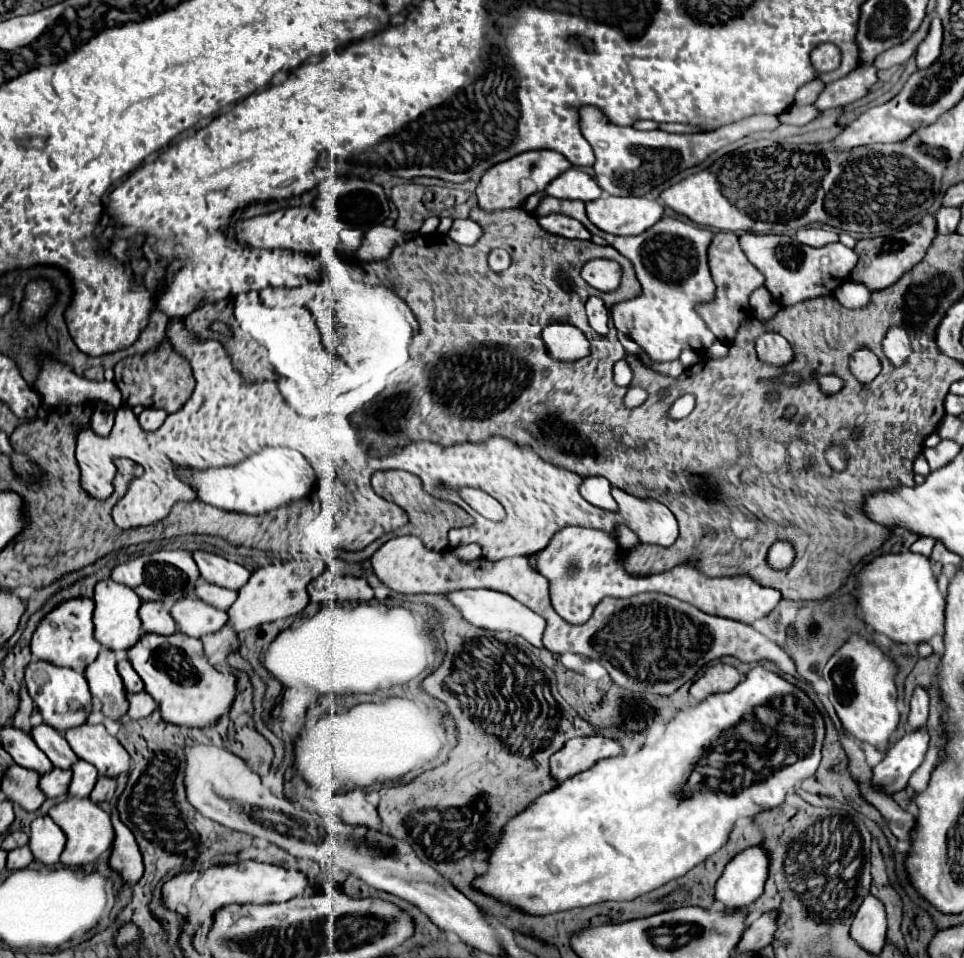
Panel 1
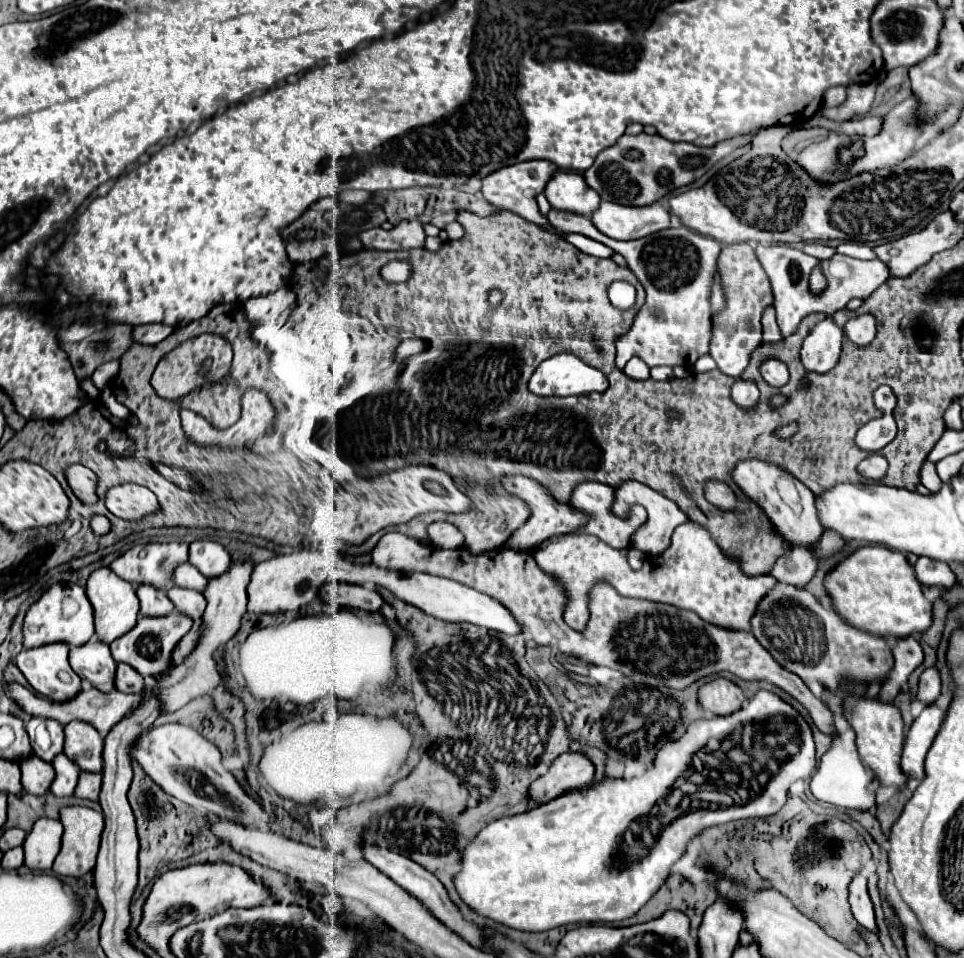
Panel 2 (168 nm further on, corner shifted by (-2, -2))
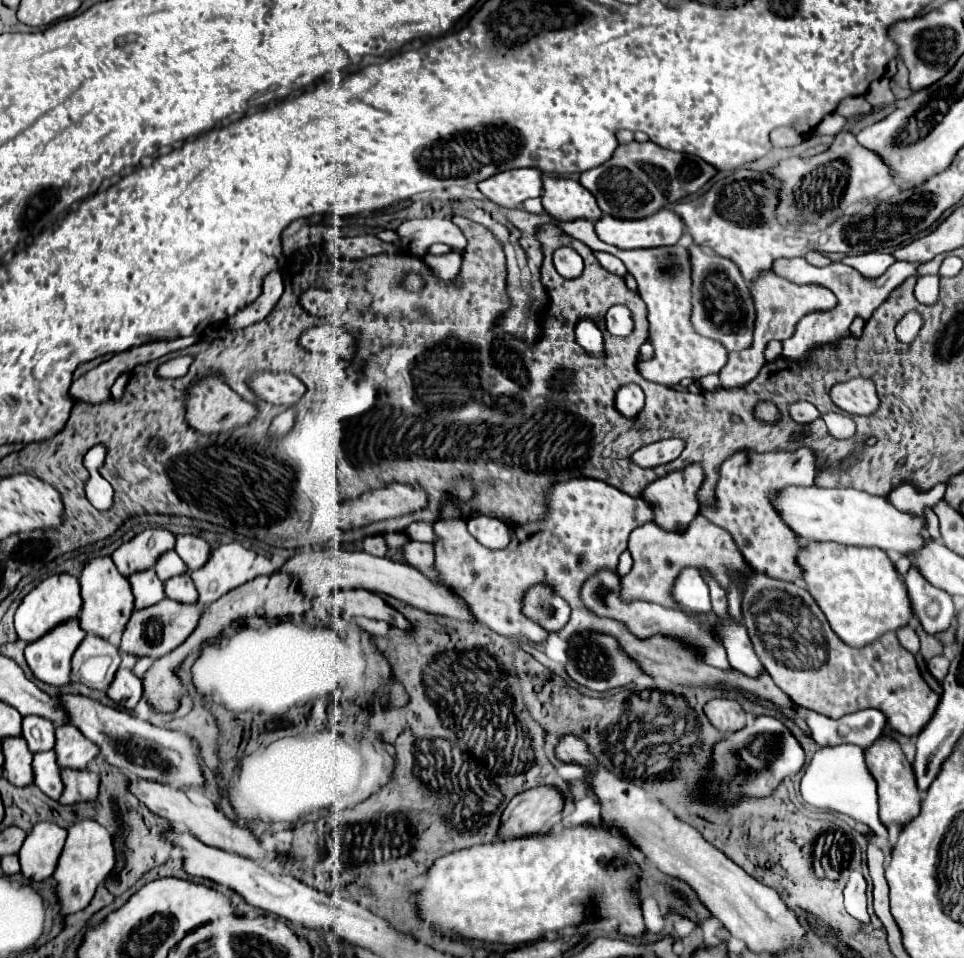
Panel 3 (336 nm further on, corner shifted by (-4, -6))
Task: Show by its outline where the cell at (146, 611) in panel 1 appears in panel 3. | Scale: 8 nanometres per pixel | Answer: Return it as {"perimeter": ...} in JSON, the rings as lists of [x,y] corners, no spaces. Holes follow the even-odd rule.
{"perimeter":[[[142,570],[142,572],[134,572],[128,576],[132,594],[134,594],[134,608],[146,608],[150,604],[156,604],[158,600],[164,598],[164,588],[162,582],[154,576],[154,570]]]}

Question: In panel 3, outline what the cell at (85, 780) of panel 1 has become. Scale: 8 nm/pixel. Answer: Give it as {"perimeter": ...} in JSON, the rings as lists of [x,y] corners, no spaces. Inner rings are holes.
{"perimeter":[[[36,752],[32,758],[32,772],[34,772],[34,784],[52,800],[58,800],[62,794],[62,780],[58,778],[58,766],[54,752]]]}

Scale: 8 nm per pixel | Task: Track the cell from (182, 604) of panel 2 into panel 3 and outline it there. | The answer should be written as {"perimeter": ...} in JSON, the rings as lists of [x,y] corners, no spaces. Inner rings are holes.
{"perimeter":[[[186,572],[168,578],[164,582],[164,592],[172,600],[182,600],[182,602],[188,602],[188,604],[196,602],[196,598],[198,598],[198,594],[194,592],[194,584],[192,584],[192,580]]]}

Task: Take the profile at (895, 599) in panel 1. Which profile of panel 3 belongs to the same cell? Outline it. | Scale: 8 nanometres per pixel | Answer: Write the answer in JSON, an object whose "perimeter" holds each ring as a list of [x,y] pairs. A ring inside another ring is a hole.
{"perimeter":[[[830,542],[804,544],[796,554],[806,590],[848,646],[866,646],[878,636],[908,624],[910,600],[892,562],[880,548],[856,548]]]}

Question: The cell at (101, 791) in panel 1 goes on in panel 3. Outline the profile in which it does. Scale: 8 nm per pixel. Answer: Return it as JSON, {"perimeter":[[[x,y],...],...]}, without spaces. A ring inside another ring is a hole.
{"perimeter":[[[62,768],[60,778],[64,784],[60,804],[78,804],[78,802],[90,802],[98,796],[100,778],[92,770],[72,770]]]}

